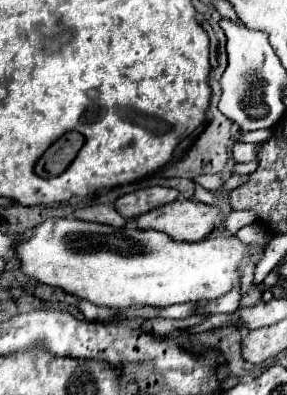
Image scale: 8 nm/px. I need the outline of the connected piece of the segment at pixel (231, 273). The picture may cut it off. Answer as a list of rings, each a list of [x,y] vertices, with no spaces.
[[[47,218],[43,224],[33,228],[31,238],[19,240],[19,260],[27,276],[41,284],[63,288],[65,292],[85,298],[105,308],[131,308],[131,306],[153,306],[167,308],[181,302],[213,300],[231,292],[241,284],[243,264],[257,266],[265,256],[267,246],[241,242],[237,236],[217,236],[199,242],[177,242],[157,230],[139,230],[135,226],[113,228],[95,222],[83,222],[77,218]]]

